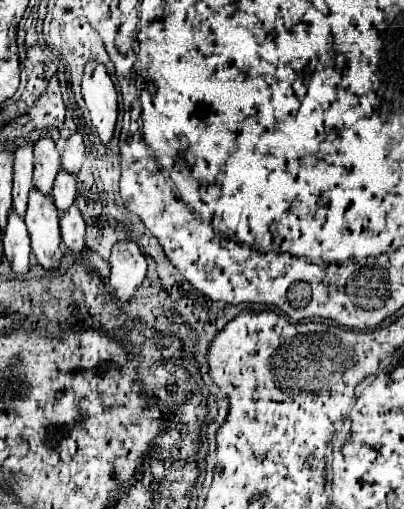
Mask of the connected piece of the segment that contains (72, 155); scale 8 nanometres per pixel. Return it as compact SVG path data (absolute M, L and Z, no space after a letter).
M74 133L68 137L64 153L62 153L62 167L70 173L76 173L82 167L84 161L84 143L82 143L82 135Z

